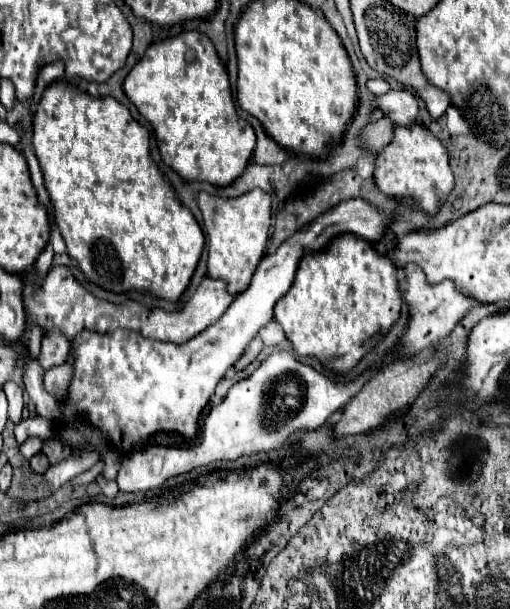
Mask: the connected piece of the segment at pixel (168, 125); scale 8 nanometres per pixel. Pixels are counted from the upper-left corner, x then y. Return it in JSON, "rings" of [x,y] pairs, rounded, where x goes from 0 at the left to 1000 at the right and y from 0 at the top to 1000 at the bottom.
{"rings":[[[371,51],[371,77],[359,57],[296,71],[284,84],[280,97],[261,107],[253,123],[245,126],[241,149],[249,163],[269,176],[269,182],[300,205],[308,215],[308,235],[316,248],[316,261],[343,278],[367,297],[406,297],[414,304],[449,304],[457,300],[480,278],[492,251],[500,245],[500,218],[492,209],[469,209],[457,153],[449,143],[449,123],[437,110],[414,64],[398,54]]]}

